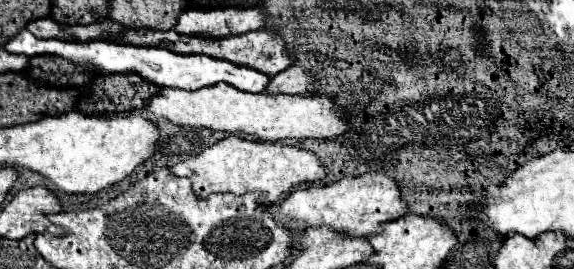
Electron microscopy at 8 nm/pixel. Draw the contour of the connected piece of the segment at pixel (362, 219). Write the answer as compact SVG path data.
M370 172L362 176L346 176L328 186L314 186L306 190L292 192L280 206L284 218L292 218L304 222L308 226L332 226L336 232L344 232L350 236L370 236L378 234L384 222L406 216L406 202L402 200L400 188L396 180L386 174Z

